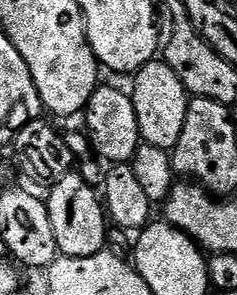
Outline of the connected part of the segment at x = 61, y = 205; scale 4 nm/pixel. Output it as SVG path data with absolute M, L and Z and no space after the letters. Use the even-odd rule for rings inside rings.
M77 172L62 175L49 190L50 195L45 195L44 201L48 208L48 220L52 220L52 236L56 236L59 255L63 258L79 258L100 253L107 245L108 215L99 191L97 194Z

